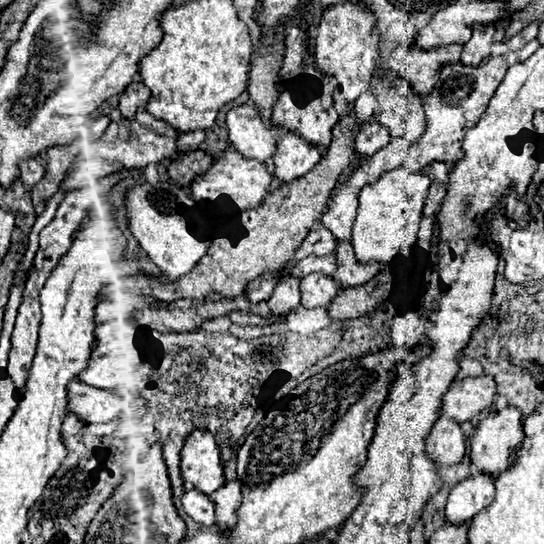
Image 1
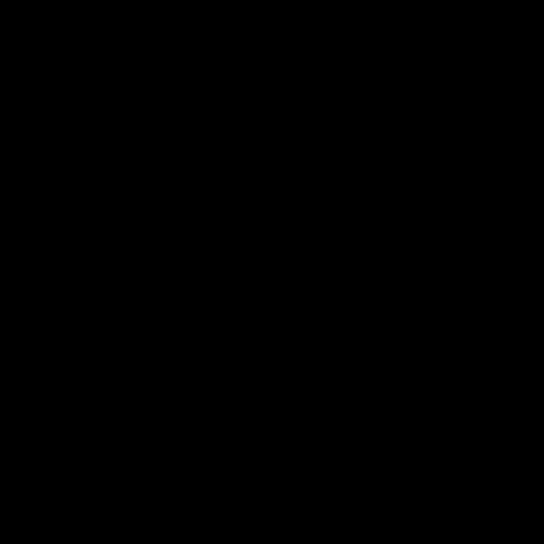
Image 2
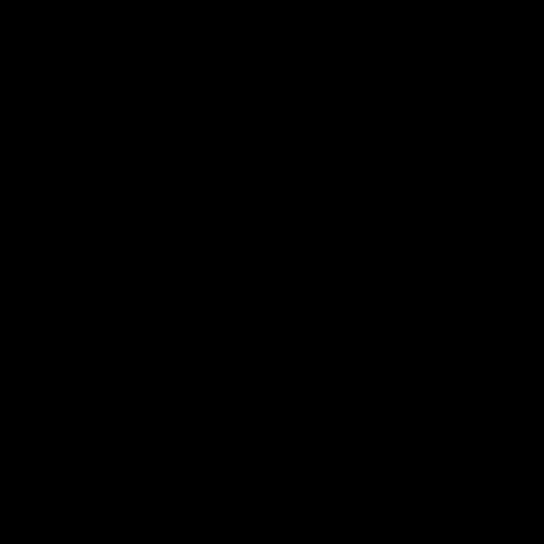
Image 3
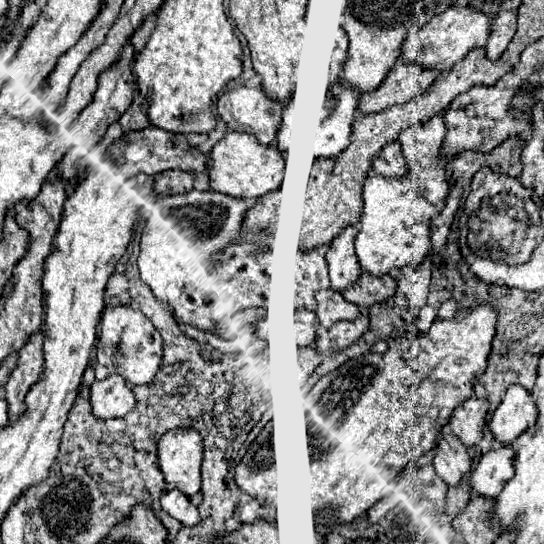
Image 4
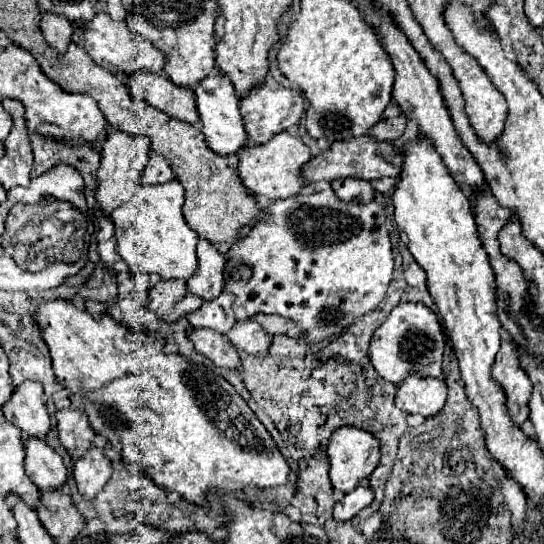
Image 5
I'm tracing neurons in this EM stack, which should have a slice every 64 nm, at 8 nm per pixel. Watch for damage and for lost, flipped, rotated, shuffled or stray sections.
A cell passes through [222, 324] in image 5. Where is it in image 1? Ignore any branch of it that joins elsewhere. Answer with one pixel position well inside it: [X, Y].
[317, 292]

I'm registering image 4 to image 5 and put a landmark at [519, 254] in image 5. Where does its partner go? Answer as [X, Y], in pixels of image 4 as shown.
[17, 257]

